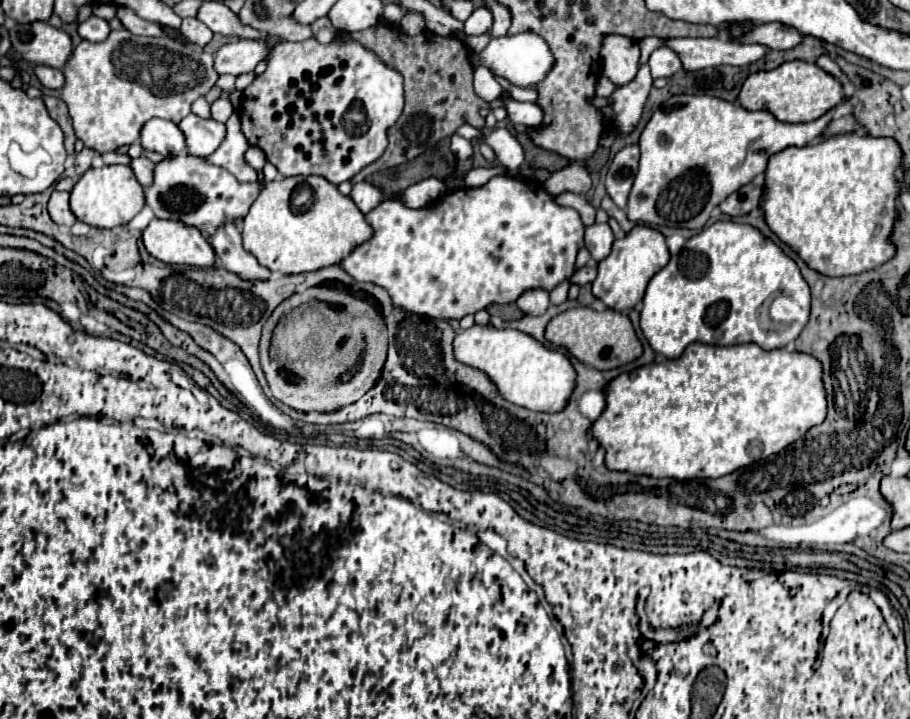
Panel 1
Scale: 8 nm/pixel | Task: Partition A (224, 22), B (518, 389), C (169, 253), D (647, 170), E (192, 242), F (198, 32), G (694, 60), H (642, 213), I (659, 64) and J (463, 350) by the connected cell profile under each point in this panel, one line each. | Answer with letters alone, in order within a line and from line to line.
A
B J
C E
D H
F
G
I

